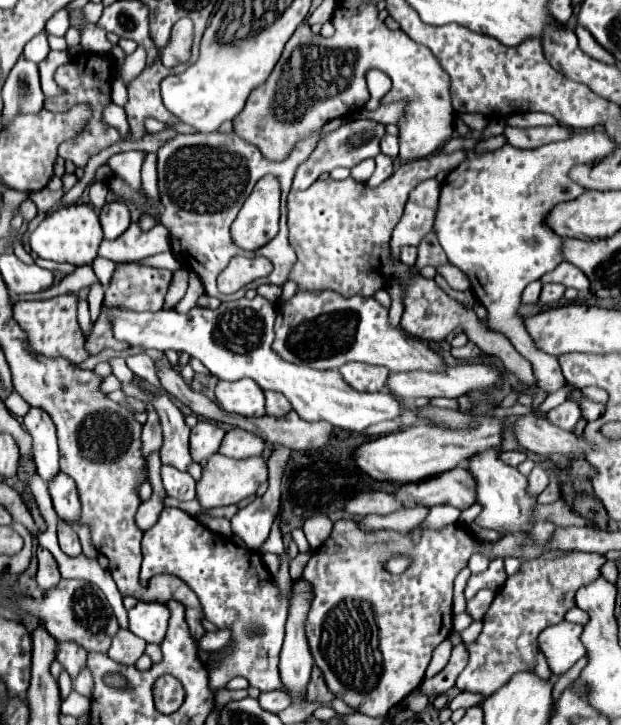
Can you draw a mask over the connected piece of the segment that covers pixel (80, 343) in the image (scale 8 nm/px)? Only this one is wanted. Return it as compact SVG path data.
M63 294L51 300L31 300L31 302L17 302L13 306L15 322L29 334L29 340L35 342L33 350L51 358L63 356L75 364L81 364L89 358L85 352L85 336L77 322L77 296Z

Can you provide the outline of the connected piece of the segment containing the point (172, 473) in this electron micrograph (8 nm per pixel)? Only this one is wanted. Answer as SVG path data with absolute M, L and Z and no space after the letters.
M161 466L161 478L167 496L181 502L195 500L195 480L187 472L181 472L173 466Z

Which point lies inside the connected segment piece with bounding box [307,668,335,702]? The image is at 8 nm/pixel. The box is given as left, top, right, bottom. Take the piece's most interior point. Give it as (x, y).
(317, 690)

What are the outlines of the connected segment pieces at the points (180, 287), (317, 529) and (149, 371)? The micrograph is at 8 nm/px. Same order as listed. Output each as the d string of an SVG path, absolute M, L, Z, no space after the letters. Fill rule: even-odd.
M185 270L173 272L173 280L171 280L169 292L165 296L165 308L173 308L185 296L185 290L187 290L187 272Z
M316 512L306 519L303 524L303 532L313 550L317 550L329 538L331 534L331 520L321 512Z
M137 354L137 356L127 356L127 366L133 370L133 374L137 374L139 378L151 382L155 388L159 388L159 380L157 380L157 368L155 362L147 356L147 354Z

